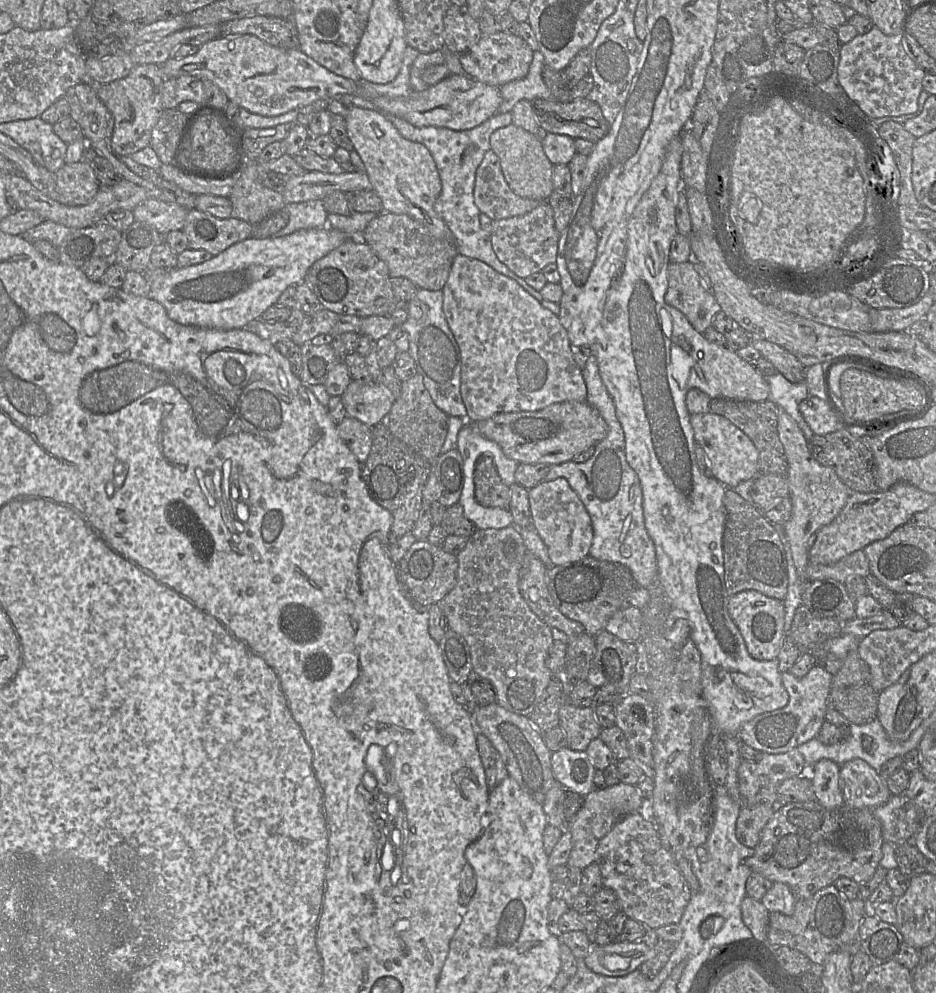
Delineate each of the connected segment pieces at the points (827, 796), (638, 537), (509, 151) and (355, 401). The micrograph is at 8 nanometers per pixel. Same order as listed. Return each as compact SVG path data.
M821 759L813 767L815 800L828 810L845 806L840 789L840 765L829 759Z
M592 352L582 375L587 388L586 401L594 407L607 424L606 437L594 446L594 454L584 463L567 461L552 465L543 481L564 478L577 493L588 511L593 527L593 540L589 554L598 560L626 566L638 586L658 587L658 566L655 546L644 521L643 494L639 478L625 456L625 438L617 419L614 402L599 373L598 360Z
M510 124L491 134L490 148L499 158L504 178L515 194L538 201L546 201L550 197L554 190L554 165L547 158L539 137Z
M352 380L341 395L347 416L353 417L369 427L381 423L390 412L395 397L381 383L361 383Z

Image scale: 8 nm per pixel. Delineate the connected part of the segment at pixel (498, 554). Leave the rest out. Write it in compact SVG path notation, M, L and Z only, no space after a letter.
M514 525L502 529L476 529L457 555L454 588L437 602L447 618L449 628L466 640L470 648L472 670L494 686L496 702L523 716L532 713L553 677L546 666L546 659L554 642L552 628L530 609L519 589L520 570L527 551L519 528Z

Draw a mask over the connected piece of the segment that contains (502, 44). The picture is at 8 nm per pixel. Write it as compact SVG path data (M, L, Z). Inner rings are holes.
M499 31L482 36L473 47L459 54L458 57L468 76L484 84L501 87L528 74L533 60L533 50L520 36Z

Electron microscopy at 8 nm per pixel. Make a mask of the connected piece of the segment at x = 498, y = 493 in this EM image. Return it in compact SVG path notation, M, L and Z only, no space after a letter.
M492 456L477 458L474 470L475 500L484 507L510 509L511 492L500 478Z

